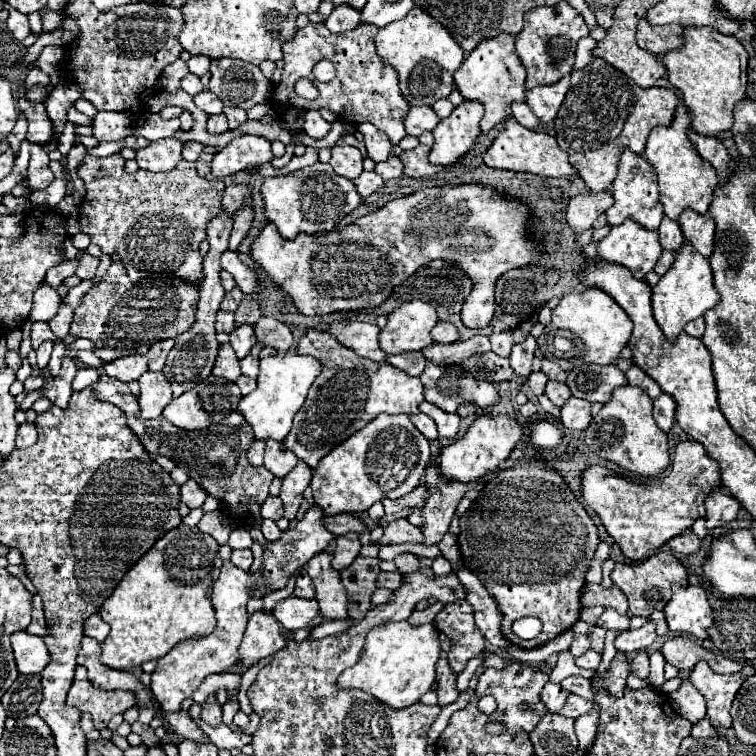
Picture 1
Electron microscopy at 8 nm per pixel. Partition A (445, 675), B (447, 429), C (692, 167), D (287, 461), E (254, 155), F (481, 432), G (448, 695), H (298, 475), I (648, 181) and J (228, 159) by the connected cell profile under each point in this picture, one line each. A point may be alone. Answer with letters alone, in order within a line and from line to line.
A G
B
C
D
E J
F
H
I

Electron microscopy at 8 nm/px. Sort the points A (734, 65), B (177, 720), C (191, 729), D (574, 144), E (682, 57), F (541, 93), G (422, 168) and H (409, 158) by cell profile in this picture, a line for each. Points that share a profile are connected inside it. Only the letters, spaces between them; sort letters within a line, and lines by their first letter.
A E
B C
D
F
G H

